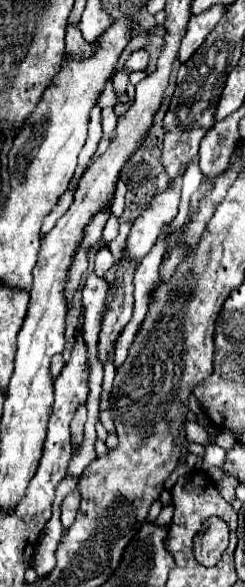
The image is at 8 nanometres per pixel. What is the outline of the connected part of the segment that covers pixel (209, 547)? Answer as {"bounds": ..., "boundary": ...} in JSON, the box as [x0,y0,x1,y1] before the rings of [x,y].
{"bounds":[195,517,229,567],"boundary":[[[211,517],[203,523],[199,539],[195,539],[195,557],[207,567],[215,567],[229,545],[229,527],[219,517]]]}

